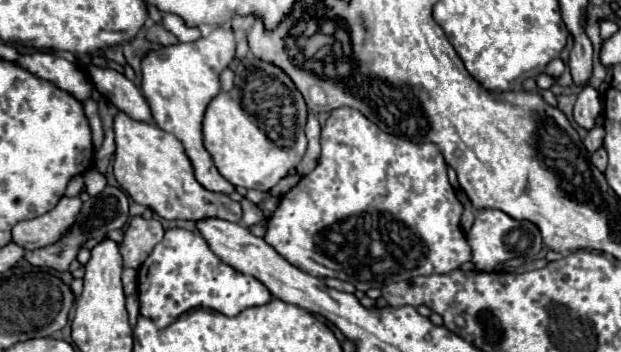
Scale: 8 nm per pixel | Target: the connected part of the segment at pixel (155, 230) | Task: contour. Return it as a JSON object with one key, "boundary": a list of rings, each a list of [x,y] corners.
{"boundary":[[[133,217],[123,233],[123,241],[119,243],[119,253],[123,257],[123,267],[133,267],[139,269],[141,263],[149,257],[153,247],[161,239],[161,223],[157,219],[143,219],[143,217]]]}

